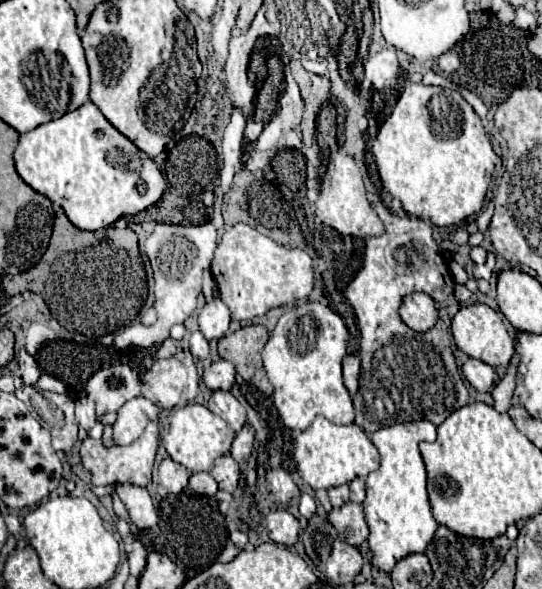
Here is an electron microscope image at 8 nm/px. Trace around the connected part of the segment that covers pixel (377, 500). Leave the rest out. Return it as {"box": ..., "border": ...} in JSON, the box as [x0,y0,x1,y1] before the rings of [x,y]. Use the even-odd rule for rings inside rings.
{"box":[362,421,438,573],"border":[[[430,421],[400,423],[374,431],[370,439],[380,451],[380,467],[366,479],[366,497],[362,501],[370,527],[366,541],[370,545],[372,565],[382,573],[390,573],[402,557],[424,553],[438,529],[426,493],[426,467],[418,451],[420,441],[436,439],[436,425]]]}

